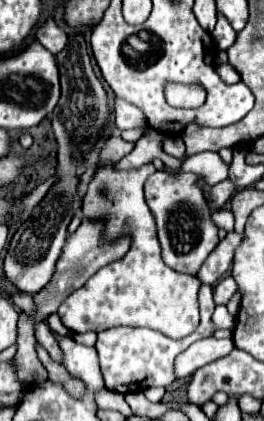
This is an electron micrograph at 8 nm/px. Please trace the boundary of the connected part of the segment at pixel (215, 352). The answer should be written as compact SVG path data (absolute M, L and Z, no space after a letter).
M204 338L194 342L188 350L180 353L175 360L175 374L178 379L191 376L202 366L216 362L228 356L234 350L232 340L218 340L218 338Z

